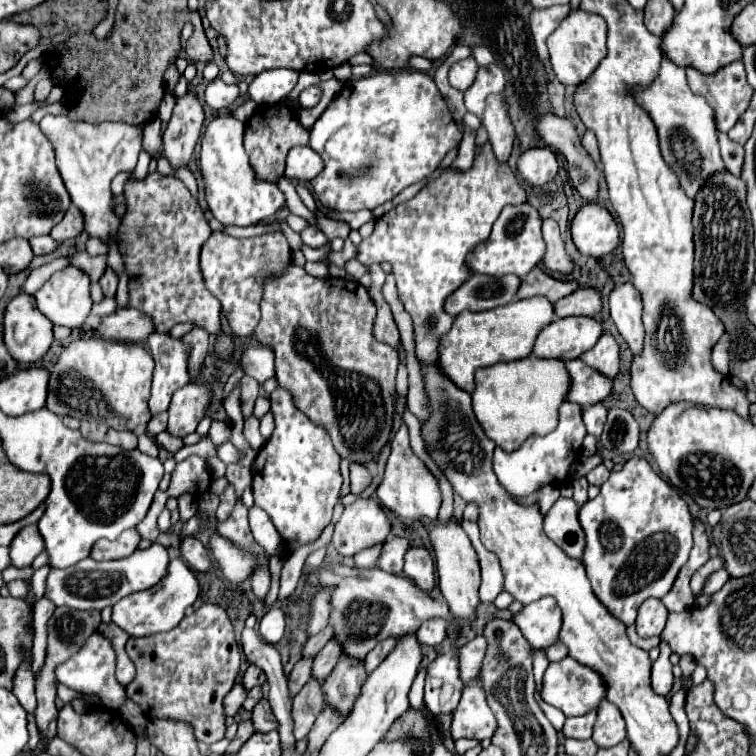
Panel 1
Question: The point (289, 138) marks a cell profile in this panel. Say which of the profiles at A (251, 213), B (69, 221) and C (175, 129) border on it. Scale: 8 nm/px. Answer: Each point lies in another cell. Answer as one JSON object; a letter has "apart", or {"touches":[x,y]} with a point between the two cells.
{"A":{"touches":[249,159]},"B":"apart","C":"apart"}

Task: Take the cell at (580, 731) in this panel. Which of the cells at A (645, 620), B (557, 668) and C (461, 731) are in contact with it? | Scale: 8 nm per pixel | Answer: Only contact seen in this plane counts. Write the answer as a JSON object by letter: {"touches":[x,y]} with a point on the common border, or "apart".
{"A":"apart","B":{"touches":[581,714]},"C":"apart"}

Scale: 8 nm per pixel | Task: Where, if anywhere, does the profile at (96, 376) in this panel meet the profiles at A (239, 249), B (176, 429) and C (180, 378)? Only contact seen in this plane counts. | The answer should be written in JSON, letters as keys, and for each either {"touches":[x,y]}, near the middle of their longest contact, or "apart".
{"A":"apart","B":"apart","C":{"touches":[152,378]}}

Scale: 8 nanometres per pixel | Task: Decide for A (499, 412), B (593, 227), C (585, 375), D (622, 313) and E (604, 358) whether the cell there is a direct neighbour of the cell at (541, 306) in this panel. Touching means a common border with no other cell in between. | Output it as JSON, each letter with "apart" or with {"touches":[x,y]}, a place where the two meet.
{"A":{"touches":[494,364]},"B":"apart","C":"apart","D":"apart","E":"apart"}

